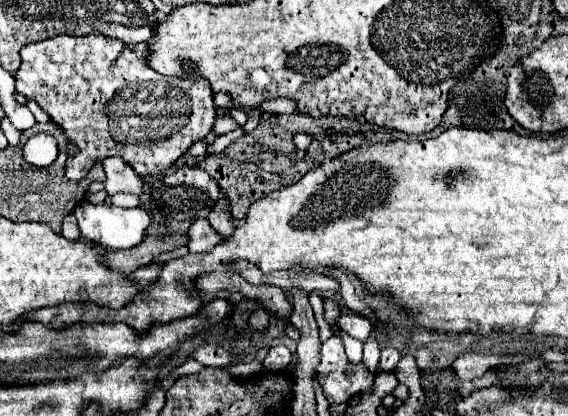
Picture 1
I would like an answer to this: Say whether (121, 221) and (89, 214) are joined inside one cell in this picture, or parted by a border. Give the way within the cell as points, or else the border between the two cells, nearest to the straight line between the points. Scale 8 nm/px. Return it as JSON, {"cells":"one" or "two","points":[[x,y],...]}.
{"cells":"one","points":[[105,218]]}

